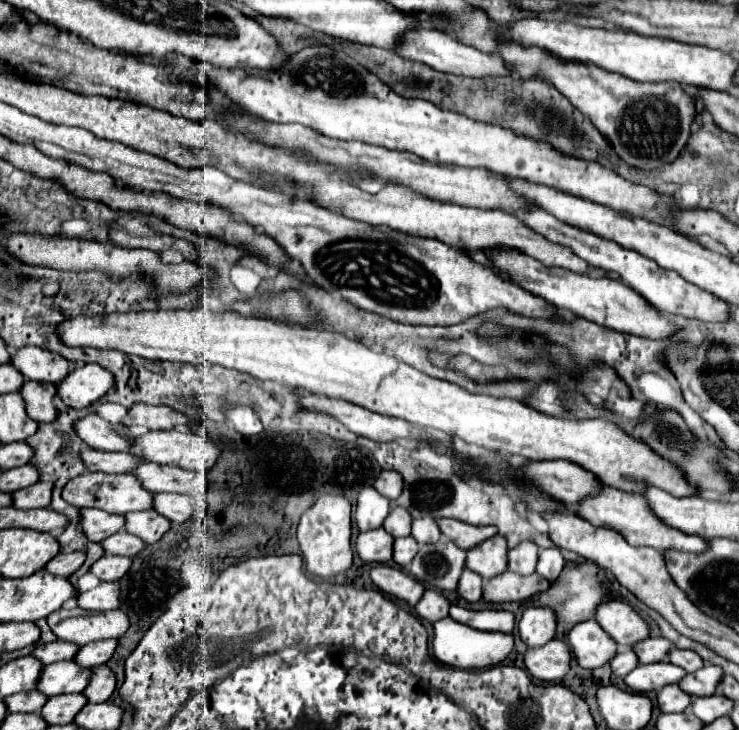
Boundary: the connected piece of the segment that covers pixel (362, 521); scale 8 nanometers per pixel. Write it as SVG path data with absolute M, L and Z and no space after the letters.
M365 486L359 492L357 508L355 508L357 528L361 532L365 532L365 530L373 530L373 528L383 526L383 520L387 518L389 508L391 508L391 502L385 496L375 492L373 486Z

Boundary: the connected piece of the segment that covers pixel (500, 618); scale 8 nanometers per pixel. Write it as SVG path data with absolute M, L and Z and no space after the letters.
M451 606L449 616L465 626L471 626L475 630L487 630L487 632L511 632L515 626L515 616L505 610L465 610L461 606Z

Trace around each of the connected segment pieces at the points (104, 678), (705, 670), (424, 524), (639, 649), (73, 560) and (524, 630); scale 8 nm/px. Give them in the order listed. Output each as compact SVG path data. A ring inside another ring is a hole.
M103 664L101 668L95 668L95 676L91 676L83 694L87 696L89 702L107 702L113 690L115 690L115 674L109 670L107 664Z
M705 664L699 672L689 672L679 680L679 688L691 696L711 696L717 690L717 684L723 676L723 670L713 664Z
M417 518L413 520L411 536L417 542L435 542L441 538L441 530L433 518Z
M645 638L643 642L637 642L631 646L631 650L637 654L639 664L651 664L651 662L665 662L667 652L671 650L671 642L665 638Z
M59 552L53 560L49 560L45 564L45 570L55 574L55 576L63 576L65 578L65 576L73 574L83 564L83 560L85 560L85 552L69 552L69 554Z
M525 608L519 620L519 636L527 646L541 646L555 636L555 614L551 608Z

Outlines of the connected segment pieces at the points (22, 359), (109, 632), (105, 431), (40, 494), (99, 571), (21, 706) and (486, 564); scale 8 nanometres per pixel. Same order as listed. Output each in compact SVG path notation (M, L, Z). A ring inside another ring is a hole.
M23 346L11 356L11 364L25 376L25 380L35 382L59 382L69 370L69 362L59 354L41 350L37 346Z
M59 610L47 616L47 624L59 640L73 642L79 646L89 644L93 640L119 638L129 628L129 620L121 610L93 612L83 616L73 616L71 612Z
M87 414L73 424L79 438L95 450L107 452L127 452L131 442L131 432L123 424L111 424L97 414Z
M45 476L39 482L13 492L11 494L13 508L47 508L51 500L53 482L55 482L53 476Z
M105 554L105 556L101 556L101 558L91 566L89 572L95 574L99 580L115 582L115 580L119 580L119 578L125 576L125 572L129 570L129 566L131 566L131 558Z
M21 692L15 696L7 696L5 704L9 712L39 712L43 708L43 704L47 702L47 696L43 696L41 692Z
M495 534L483 544L477 544L475 548L467 550L467 564L465 568L477 572L483 578L501 574L507 568L507 542L503 540L501 534ZM505 544L505 552L503 552Z

